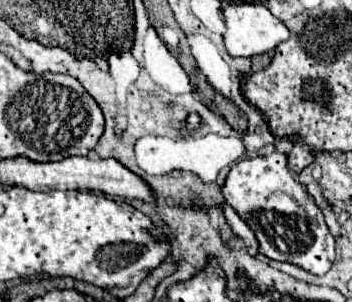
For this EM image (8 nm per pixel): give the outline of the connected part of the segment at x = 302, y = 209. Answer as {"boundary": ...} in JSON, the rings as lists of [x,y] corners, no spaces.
{"boundary":[[[280,151],[266,157],[240,159],[226,175],[222,195],[240,219],[252,227],[262,255],[274,261],[294,263],[314,275],[324,275],[334,261],[334,237],[324,223],[322,211],[286,163],[288,155]]]}

